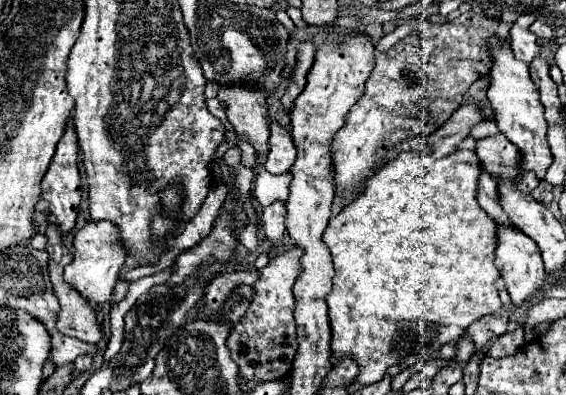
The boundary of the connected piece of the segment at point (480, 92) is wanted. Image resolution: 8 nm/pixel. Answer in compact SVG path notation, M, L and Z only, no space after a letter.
M482 77L482 79L478 79L470 89L468 89L468 93L470 93L470 97L478 103L478 105L482 105L482 111L484 111L484 115L486 115L486 119L494 119L492 117L492 109L490 109L490 105L488 105L488 99L486 99L486 89L488 89L488 77Z

